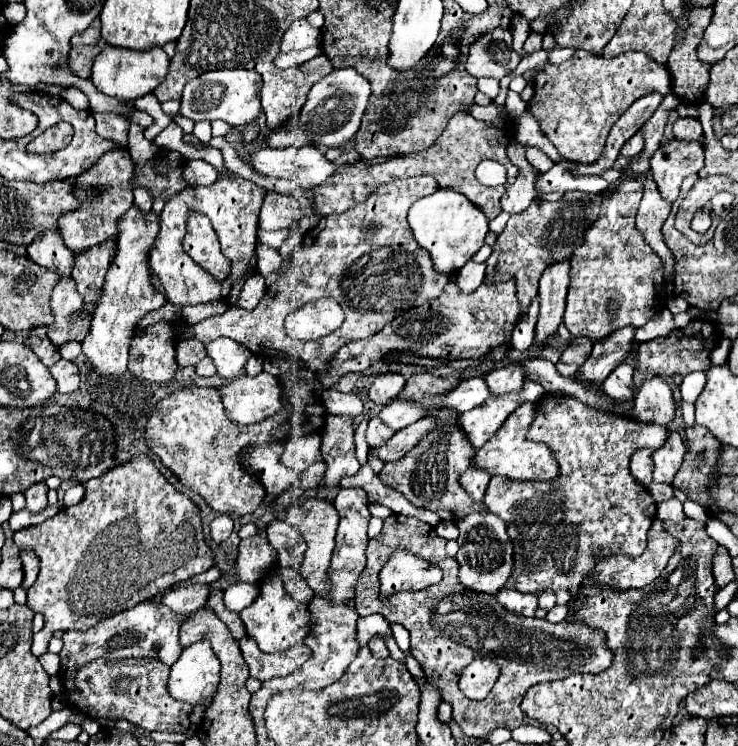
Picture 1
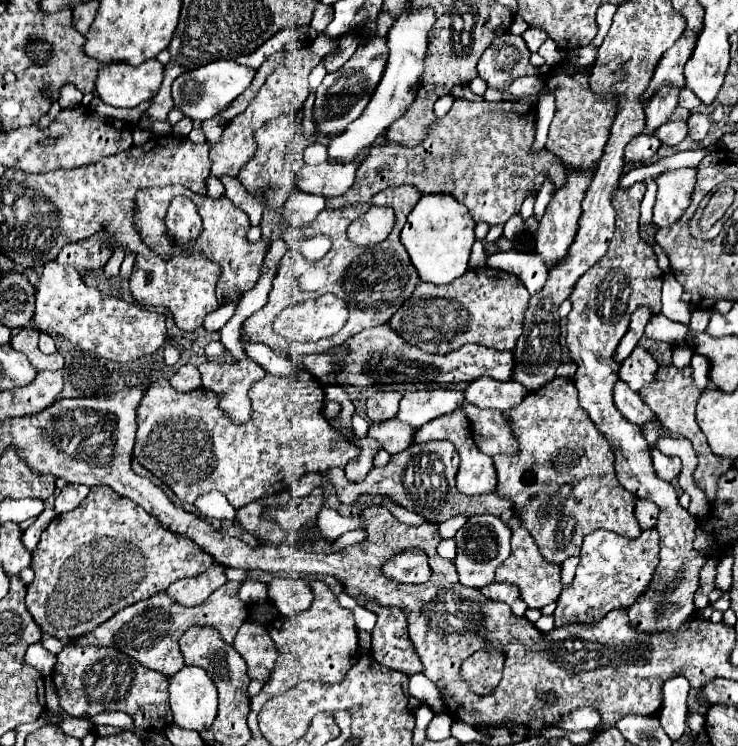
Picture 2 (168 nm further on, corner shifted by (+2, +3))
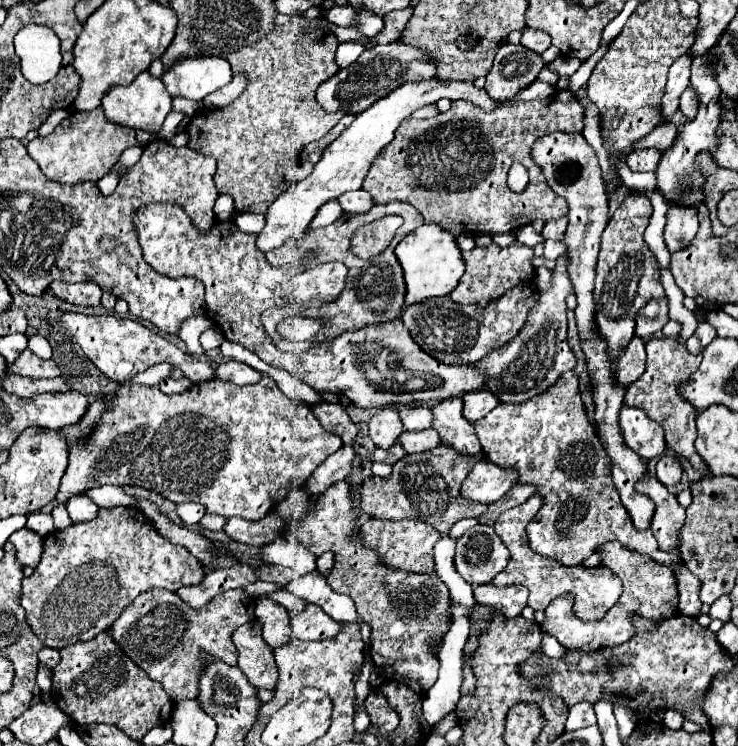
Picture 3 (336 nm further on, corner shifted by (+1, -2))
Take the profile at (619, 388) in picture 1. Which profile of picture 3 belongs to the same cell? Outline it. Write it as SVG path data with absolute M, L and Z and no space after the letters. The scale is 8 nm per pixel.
M622 407L620 425L626 445L640 453L644 459L654 459L664 453L664 431L656 421L648 419L644 411L636 407Z

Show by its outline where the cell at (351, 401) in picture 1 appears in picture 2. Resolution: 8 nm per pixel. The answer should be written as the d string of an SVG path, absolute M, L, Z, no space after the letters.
M397 390L375 392L375 394L365 402L365 406L367 406L367 416L371 418L371 422L383 422L383 420L395 418L401 396L403 396L403 392L397 392Z

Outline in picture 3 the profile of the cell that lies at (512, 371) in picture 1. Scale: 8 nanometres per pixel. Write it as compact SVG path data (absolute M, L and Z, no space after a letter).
M480 389L464 395L462 413L470 423L476 423L478 419L486 417L496 405L500 405L500 401L496 401L496 397L488 389Z

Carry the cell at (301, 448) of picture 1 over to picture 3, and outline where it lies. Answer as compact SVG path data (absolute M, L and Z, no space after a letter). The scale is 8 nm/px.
M438 445L424 453L406 455L394 465L390 477L386 477L386 479L370 477L364 481L362 491L360 491L362 493L360 511L368 513L372 517L378 517L378 519L394 519L394 521L406 519L406 517L416 517L416 519L422 519L424 523L432 525L442 535L448 535L450 527L464 517L476 517L484 525L494 525L500 513L524 503L528 497L532 497L536 493L536 487L514 483L512 489L500 501L494 501L490 505L468 501L466 497L460 495L460 485L464 483L472 465L476 465L476 461L480 461L482 457L484 457L482 453L478 453L476 457L460 455L448 445Z

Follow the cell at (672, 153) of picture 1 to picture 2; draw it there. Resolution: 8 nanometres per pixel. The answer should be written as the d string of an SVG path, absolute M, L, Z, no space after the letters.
M679 168L679 170L669 170L669 172L663 172L655 178L659 190L657 190L657 202L655 202L655 208L653 208L653 222L655 226L667 226L667 224L673 224L675 220L681 218L683 210L689 206L689 200L691 200L691 192L693 192L693 186L695 186L695 170L693 168Z

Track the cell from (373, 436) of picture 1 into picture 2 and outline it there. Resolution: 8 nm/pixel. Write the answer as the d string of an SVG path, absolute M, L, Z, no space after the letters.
M385 420L383 424L371 424L369 426L369 436L373 440L377 440L389 454L397 454L403 452L411 440L413 440L413 432L415 428L411 428L409 424L401 422L401 420Z

